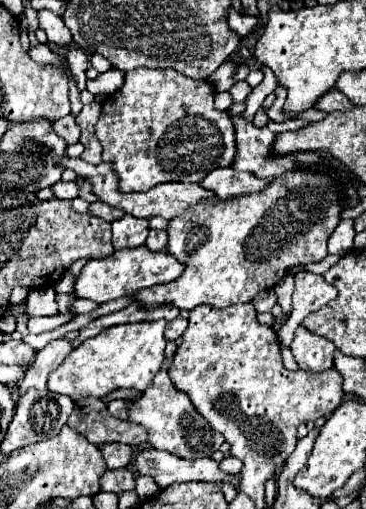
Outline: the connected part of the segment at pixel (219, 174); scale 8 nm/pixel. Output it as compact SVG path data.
M223 167L217 171L211 171L203 181L201 187L213 191L221 199L231 199L231 197L243 197L251 193L259 193L267 189L271 181L259 179L251 173L236 171L233 167Z

